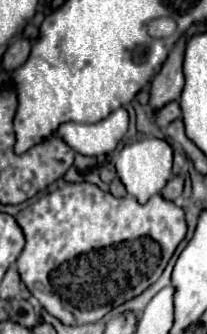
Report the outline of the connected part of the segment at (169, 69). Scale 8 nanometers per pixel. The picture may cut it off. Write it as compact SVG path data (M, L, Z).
M182 35L174 49L170 51L168 59L164 61L164 67L160 73L152 79L150 87L150 105L154 109L160 109L168 101L174 101L180 97L184 77L182 77L182 59L184 59L184 47L186 47L186 35Z

